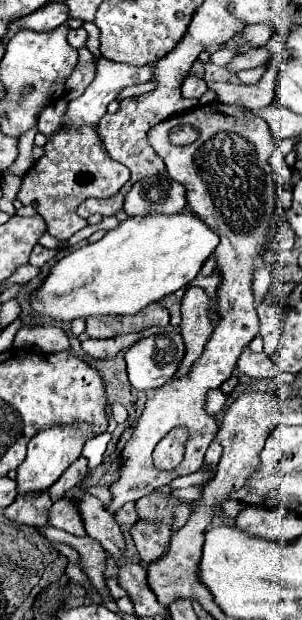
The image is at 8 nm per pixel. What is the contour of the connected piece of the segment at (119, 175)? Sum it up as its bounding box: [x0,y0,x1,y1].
[17,126,129,240]

